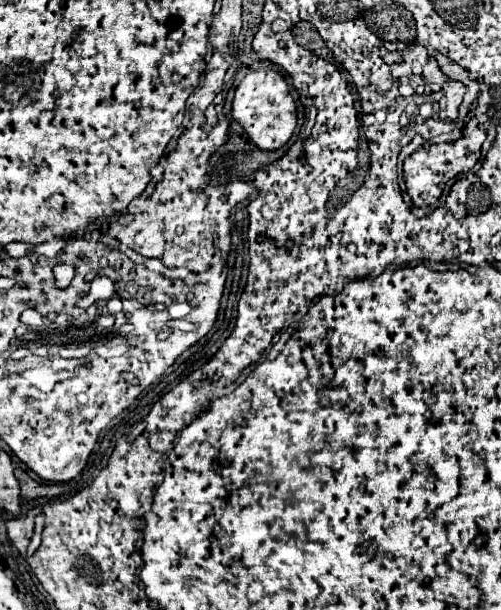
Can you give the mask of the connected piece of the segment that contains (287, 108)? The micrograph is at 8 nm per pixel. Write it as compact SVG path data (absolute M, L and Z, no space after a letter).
M257 70L241 80L241 84L235 90L231 114L261 150L281 148L291 138L297 124L297 112L293 98L289 96L287 82L279 72L273 70Z

